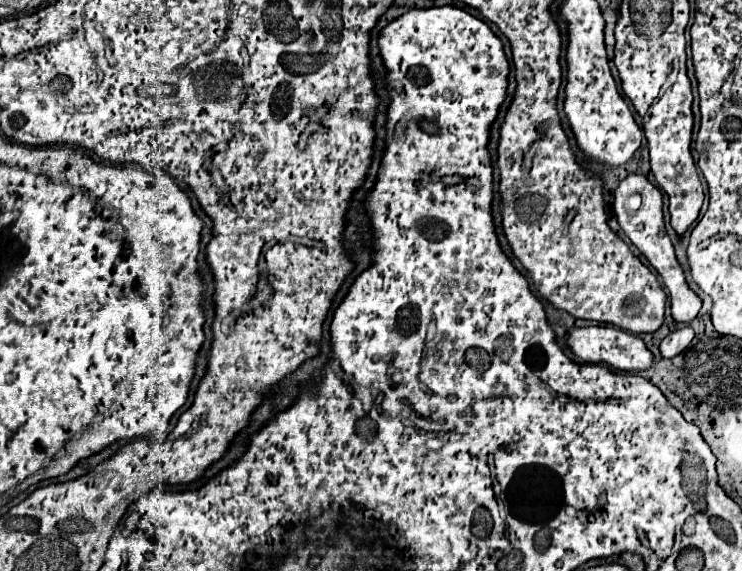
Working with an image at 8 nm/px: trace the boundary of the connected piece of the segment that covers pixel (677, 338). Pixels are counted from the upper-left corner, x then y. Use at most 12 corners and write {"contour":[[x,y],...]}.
{"contour":[[691,327],[677,329],[661,341],[661,355],[679,355],[693,339]]}

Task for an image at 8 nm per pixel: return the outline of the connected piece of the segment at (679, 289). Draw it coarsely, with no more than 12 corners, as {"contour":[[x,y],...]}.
{"contour":[[629,173],[615,215],[663,277],[671,315],[691,323],[701,299],[675,261],[661,191]]}

